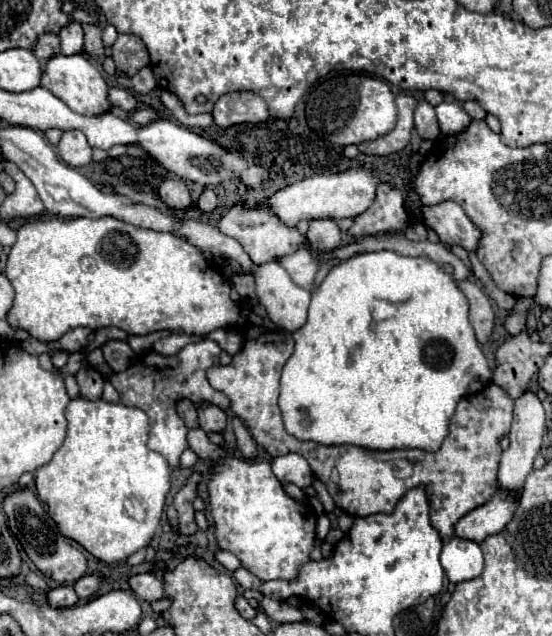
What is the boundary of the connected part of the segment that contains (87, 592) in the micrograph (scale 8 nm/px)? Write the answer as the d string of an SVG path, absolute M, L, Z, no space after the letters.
M84 575L74 583L74 591L80 599L88 599L92 597L100 587L100 577L98 575Z

